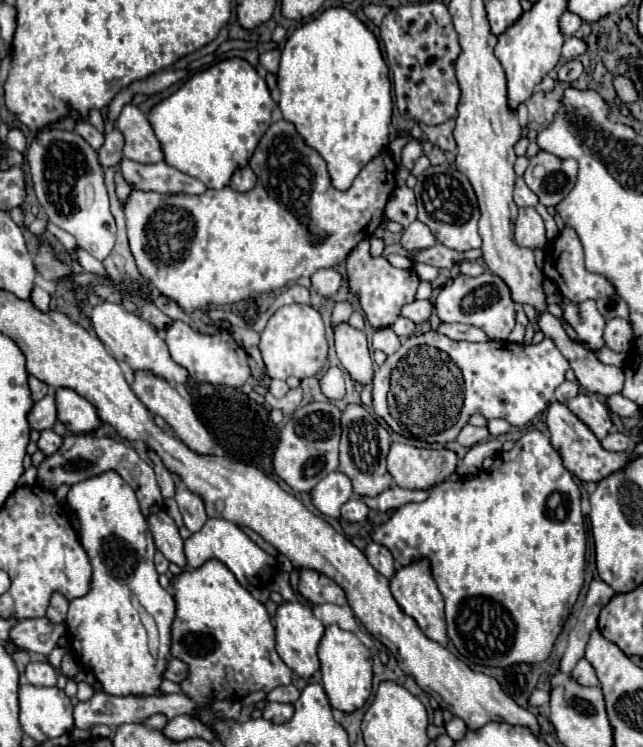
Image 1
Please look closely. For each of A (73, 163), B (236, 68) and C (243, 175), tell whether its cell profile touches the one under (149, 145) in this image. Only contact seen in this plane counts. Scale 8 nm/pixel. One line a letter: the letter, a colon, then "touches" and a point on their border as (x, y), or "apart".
A: apart
B: touches (155, 135)
C: apart

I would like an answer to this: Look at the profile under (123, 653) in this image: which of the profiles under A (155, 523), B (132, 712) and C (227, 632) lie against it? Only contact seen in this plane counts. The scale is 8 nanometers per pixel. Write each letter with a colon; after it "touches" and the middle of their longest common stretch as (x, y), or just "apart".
A: touches (150, 532)
B: touches (129, 694)
C: touches (172, 622)

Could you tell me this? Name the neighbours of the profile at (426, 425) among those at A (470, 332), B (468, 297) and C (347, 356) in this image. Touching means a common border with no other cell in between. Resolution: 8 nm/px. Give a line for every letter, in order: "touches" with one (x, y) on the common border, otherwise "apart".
A: touches (460, 340)
B: touches (498, 339)
C: touches (373, 375)

